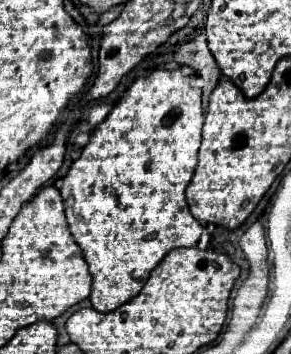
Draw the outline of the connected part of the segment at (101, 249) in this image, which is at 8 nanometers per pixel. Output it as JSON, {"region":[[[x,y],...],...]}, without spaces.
{"region":[[[154,68],[149,77],[137,79],[125,91],[107,119],[93,131],[79,159],[67,171],[61,185],[61,197],[65,203],[69,231],[75,243],[81,247],[83,257],[89,265],[89,273],[93,277],[93,291],[89,297],[93,309],[101,313],[115,311],[139,295],[147,283],[149,273],[171,249],[197,245],[201,225],[189,213],[185,189],[197,167],[201,127],[201,91],[189,85],[189,77],[183,75],[181,69],[167,71]]]}

